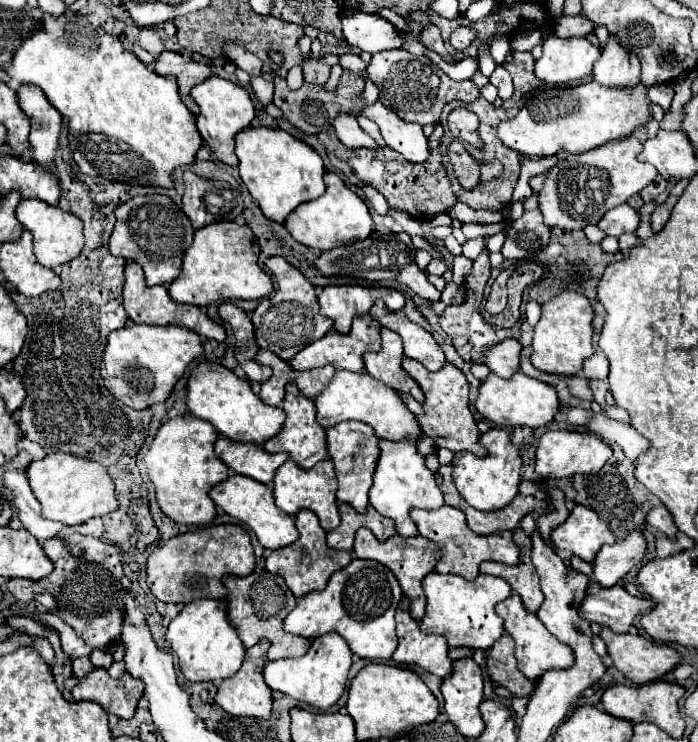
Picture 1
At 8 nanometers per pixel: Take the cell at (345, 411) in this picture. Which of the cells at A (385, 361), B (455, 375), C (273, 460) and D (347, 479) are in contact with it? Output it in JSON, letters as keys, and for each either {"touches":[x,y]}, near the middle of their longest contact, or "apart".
{"A":{"touches":[381,381]},"B":{"touches":[418,425]},"C":"apart","D":{"touches":[359,421]}}

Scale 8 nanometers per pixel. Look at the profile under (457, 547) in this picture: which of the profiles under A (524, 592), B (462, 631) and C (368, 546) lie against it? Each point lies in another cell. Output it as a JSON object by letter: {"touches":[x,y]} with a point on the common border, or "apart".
{"A":{"touches":[502,561]},"B":{"touches":[457,575]},"C":{"touches":[437,545]}}

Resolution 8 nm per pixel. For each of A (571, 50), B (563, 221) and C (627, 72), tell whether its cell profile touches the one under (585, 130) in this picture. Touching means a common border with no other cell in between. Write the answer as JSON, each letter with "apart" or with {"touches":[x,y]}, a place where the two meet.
{"A":{"touches":[573,85]},"B":{"touches":[599,145]},"C":{"touches":[614,86]}}

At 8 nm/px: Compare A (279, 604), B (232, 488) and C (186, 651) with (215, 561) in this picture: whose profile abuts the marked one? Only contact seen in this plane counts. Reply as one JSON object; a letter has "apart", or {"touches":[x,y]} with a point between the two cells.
{"A":{"touches":[233,575]},"B":{"touches":[242,524]},"C":{"touches":[205,598]}}

